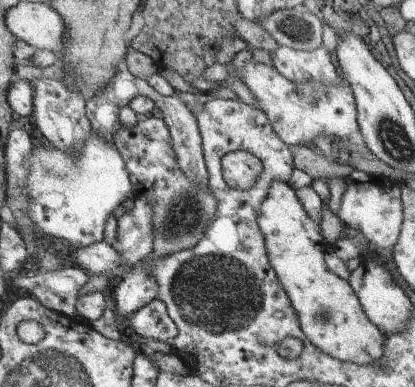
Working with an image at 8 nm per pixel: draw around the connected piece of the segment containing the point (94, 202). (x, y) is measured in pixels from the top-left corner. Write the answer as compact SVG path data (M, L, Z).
M93 132L75 157L65 151L55 149L47 143L45 143L45 148L34 148L31 155L30 173L25 184L30 196L28 215L32 220L34 233L40 239L49 242L53 238L67 240L73 250L104 240L106 220L127 197L133 196L134 185L122 154L113 143L109 143Z

